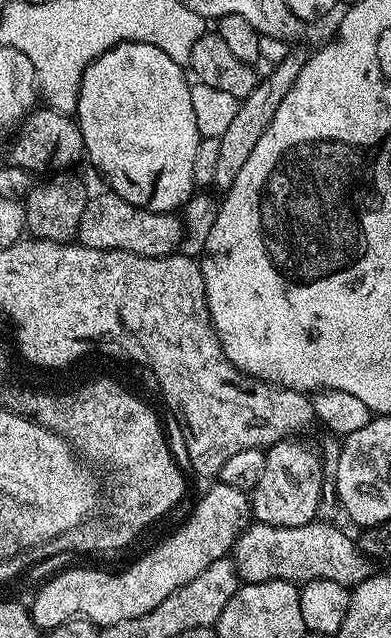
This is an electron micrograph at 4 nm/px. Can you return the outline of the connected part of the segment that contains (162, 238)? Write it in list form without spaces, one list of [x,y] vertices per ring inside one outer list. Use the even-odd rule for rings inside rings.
[[[112,191],[90,196],[79,219],[76,240],[92,249],[122,249],[144,257],[167,257],[178,248],[183,236],[183,221],[172,212],[156,213],[135,207]]]

